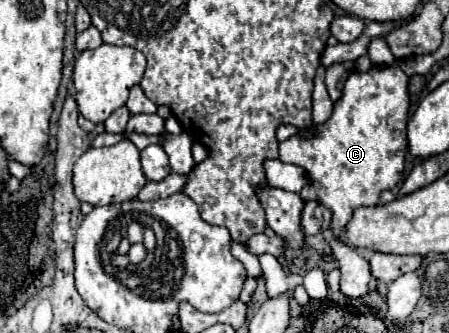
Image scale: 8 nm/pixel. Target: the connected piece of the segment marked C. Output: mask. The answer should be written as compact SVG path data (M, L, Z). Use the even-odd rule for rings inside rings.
M398 63L388 67L372 67L368 73L350 73L342 97L334 103L334 113L324 125L316 125L316 137L306 141L304 137L292 137L280 143L280 161L294 163L308 171L308 179L318 193L318 201L332 211L332 233L340 235L344 225L350 221L352 213L360 205L378 205L378 195L384 189L394 189L402 179L404 157L406 157L406 123L410 113L408 93L408 75L400 69Z

